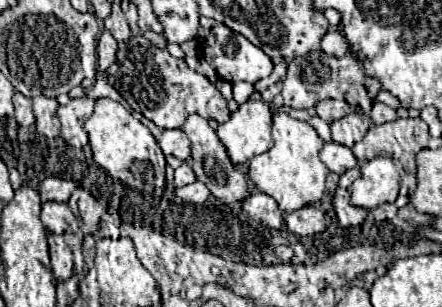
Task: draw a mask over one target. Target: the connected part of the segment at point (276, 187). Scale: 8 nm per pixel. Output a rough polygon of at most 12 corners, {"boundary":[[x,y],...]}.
{"boundary":[[274,113],[274,147],[248,163],[250,181],[284,213],[320,201],[324,141]]}

